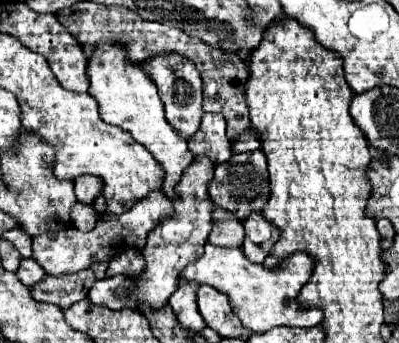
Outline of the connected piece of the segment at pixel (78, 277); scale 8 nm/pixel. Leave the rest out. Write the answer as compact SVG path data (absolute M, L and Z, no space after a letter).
M83 269L79 273L61 275L61 277L45 275L43 281L31 287L31 293L35 301L67 309L73 303L85 299L93 283L95 283L95 273L91 273L91 269Z

